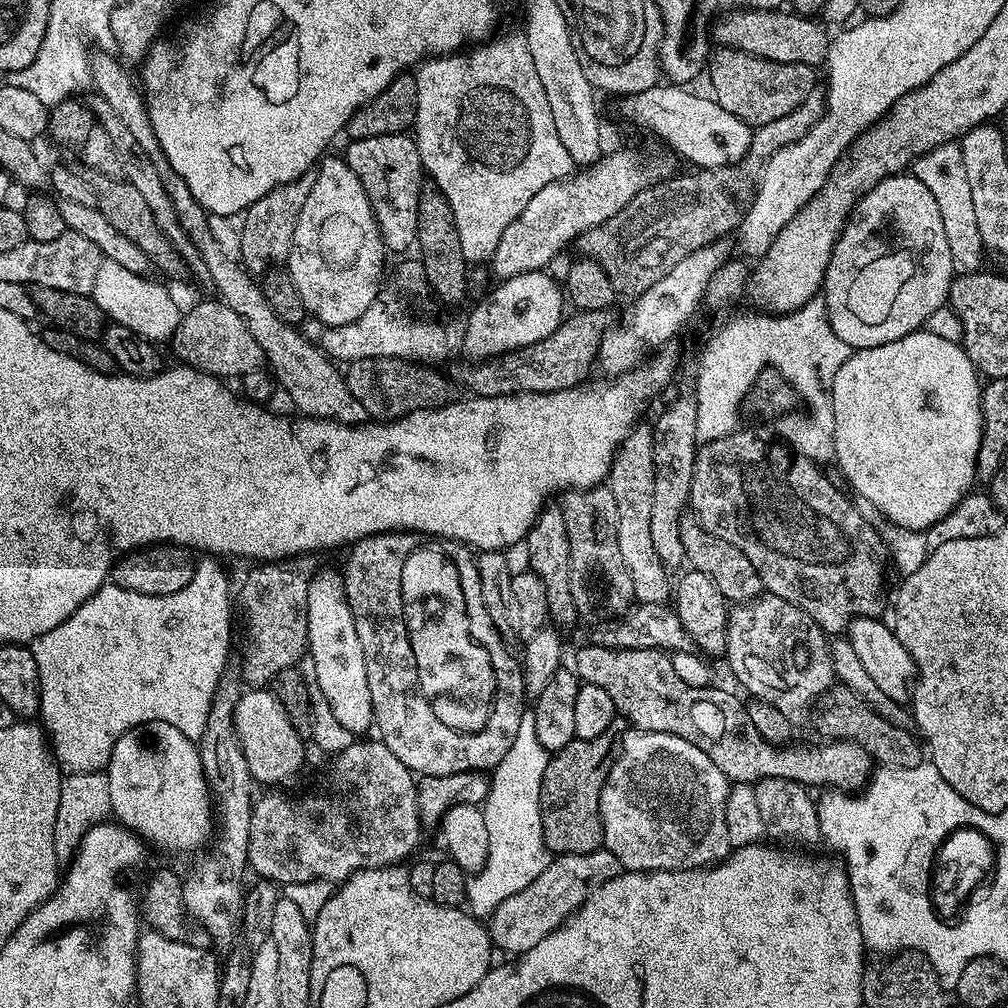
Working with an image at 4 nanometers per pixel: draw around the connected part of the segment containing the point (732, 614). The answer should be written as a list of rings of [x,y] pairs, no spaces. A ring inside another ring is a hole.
[[[761,594],[729,611],[726,661],[749,697],[770,702],[782,714],[797,718],[834,683],[830,644],[824,640],[826,633],[798,606],[781,596]]]

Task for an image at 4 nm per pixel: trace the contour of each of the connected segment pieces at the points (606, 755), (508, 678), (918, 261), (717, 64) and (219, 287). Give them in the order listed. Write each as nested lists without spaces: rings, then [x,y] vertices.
[[[613,726],[598,738],[572,740],[562,750],[549,755],[541,786],[541,824],[545,846],[556,856],[590,854],[603,845],[600,821],[600,791],[616,761],[622,739],[621,729]]]
[[[380,532],[376,536],[367,536],[351,545],[349,552],[352,553],[349,554],[344,568],[342,567],[346,598],[354,614],[358,642],[362,642],[362,654],[366,658],[366,683],[370,685],[374,728],[375,731],[380,731],[377,732],[378,738],[386,746],[386,750],[390,750],[390,754],[394,754],[394,758],[402,762],[404,769],[417,777],[493,770],[509,753],[510,746],[517,737],[519,719],[526,709],[524,669],[521,661],[517,657],[515,660],[508,653],[500,635],[501,629],[486,610],[476,556],[464,547],[458,552],[458,566],[462,570],[462,582],[466,590],[466,632],[474,634],[490,648],[494,666],[498,668],[496,708],[500,710],[490,712],[490,718],[486,720],[488,730],[480,738],[460,738],[448,728],[440,726],[440,722],[434,718],[434,710],[430,710],[432,706],[424,702],[428,700],[428,692],[422,682],[418,660],[412,658],[404,636],[398,598],[398,572],[402,570],[404,556],[410,548],[410,538],[421,540],[423,537],[423,532]]]
[[[897,174],[895,176],[887,176],[882,182],[875,184],[856,203],[856,207],[848,215],[842,234],[836,239],[834,254],[830,254],[830,266],[824,275],[822,299],[828,308],[828,321],[834,330],[834,334],[838,334],[838,338],[842,338],[842,342],[846,342],[849,349],[873,348],[874,346],[882,346],[886,342],[894,342],[911,332],[921,331],[931,314],[949,303],[953,279],[954,273],[952,270],[952,259],[950,258],[950,246],[946,243],[946,229],[942,226],[942,213],[938,211],[938,202],[934,202],[934,194],[930,194],[930,190],[926,190],[926,186],[922,182],[918,182],[916,176]]]
[[[723,46],[709,55],[706,65],[706,77],[712,83],[712,99],[722,106],[722,110],[730,110],[734,118],[746,122],[753,129],[762,127],[766,122],[774,122],[774,118],[783,118],[790,114],[790,110],[798,110],[798,106],[806,102],[806,94],[818,86],[812,72],[815,71],[811,64],[770,62],[766,58]]]
[[[171,170],[163,173],[162,180],[169,198],[176,207],[182,230],[196,247],[198,258],[204,263],[204,272],[216,287],[215,295],[226,307],[234,310],[249,327],[254,339],[262,348],[267,367],[272,367],[270,372],[275,383],[279,387],[281,384],[285,394],[292,399],[292,404],[296,407],[293,409],[299,415],[314,416],[318,420],[336,420],[339,424],[365,423],[366,413],[362,402],[358,402],[358,398],[350,394],[350,386],[346,386],[344,381],[344,372],[336,369],[339,367],[325,356],[319,344],[305,338],[303,331],[282,322],[282,318],[278,318],[278,314],[270,310],[263,287],[257,281],[256,284],[252,281],[255,279],[248,269],[241,265],[239,259],[232,259],[223,253],[208,225],[209,213],[198,203],[196,196],[190,194],[184,180]]]

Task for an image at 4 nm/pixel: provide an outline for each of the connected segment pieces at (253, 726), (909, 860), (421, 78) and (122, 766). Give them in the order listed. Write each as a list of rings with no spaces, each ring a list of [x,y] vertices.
[[[264,688],[244,690],[240,693],[240,701],[234,710],[234,726],[238,734],[238,742],[242,746],[242,754],[246,754],[246,766],[250,768],[250,774],[257,785],[276,786],[279,780],[288,780],[304,764],[305,741],[294,730],[286,710],[280,705],[280,700],[275,691]]]
[[[921,762],[918,766],[910,766],[909,768],[885,768],[880,766],[873,771],[866,787],[863,790],[857,791],[855,794],[849,794],[843,790],[828,790],[825,793],[824,797],[819,797],[816,805],[818,822],[820,823],[820,835],[825,841],[828,839],[830,847],[841,848],[844,851],[842,864],[848,874],[848,885],[854,898],[854,906],[858,914],[858,926],[862,930],[865,949],[869,953],[884,952],[883,954],[895,954],[901,950],[921,952],[930,961],[937,976],[940,977],[941,985],[948,990],[955,989],[956,983],[958,982],[958,974],[962,974],[962,970],[964,969],[966,954],[960,948],[948,948],[948,932],[940,932],[940,924],[936,924],[936,919],[933,919],[932,913],[928,911],[927,901],[924,900],[923,874],[925,873],[925,868],[928,868],[929,857],[933,857],[933,851],[935,848],[938,848],[939,843],[946,839],[956,828],[976,820],[975,807],[966,798],[956,793],[954,786],[950,786],[950,782],[946,782],[946,778],[942,778],[942,774],[938,774],[938,770],[931,762]]]
[[[520,34],[499,36],[455,54],[429,58],[423,61],[414,72],[418,86],[418,110],[414,125],[414,139],[420,151],[420,162],[424,166],[425,173],[430,177],[431,183],[439,188],[440,193],[450,202],[450,210],[454,210],[454,222],[458,226],[458,242],[462,246],[465,260],[469,262],[487,261],[498,246],[506,226],[510,226],[510,222],[514,222],[514,218],[518,218],[518,214],[522,214],[522,210],[526,210],[530,198],[534,198],[534,194],[538,194],[538,190],[542,190],[542,186],[550,186],[554,181],[562,180],[574,172],[572,158],[567,153],[565,146],[562,146],[562,141],[558,138],[558,133],[554,128],[553,115],[550,114],[550,103],[546,100],[541,79],[538,78],[538,73],[534,70],[534,60],[530,56],[530,50],[527,49],[527,42]]]
[[[156,720],[122,734],[110,754],[106,775],[110,786],[112,816],[136,833],[145,845],[152,847],[153,844],[164,852],[199,853],[211,841],[214,835],[214,805],[212,793],[204,780],[200,749],[193,740],[186,738],[186,734],[182,734],[182,730],[178,730],[178,726]]]

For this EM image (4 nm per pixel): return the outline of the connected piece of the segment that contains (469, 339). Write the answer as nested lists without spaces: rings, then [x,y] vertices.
[[[547,271],[527,272],[512,276],[508,280],[499,281],[497,288],[473,310],[468,316],[468,325],[464,328],[464,352],[469,361],[489,360],[492,356],[501,356],[503,352],[518,350],[522,346],[530,346],[534,342],[542,342],[542,338],[550,338],[554,330],[558,330],[565,319],[566,296],[561,285],[548,275]]]

